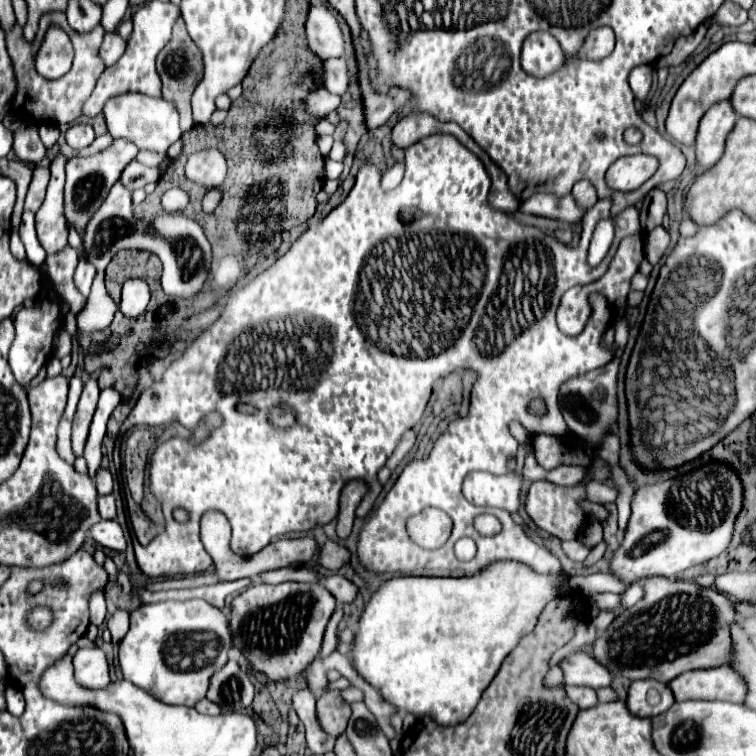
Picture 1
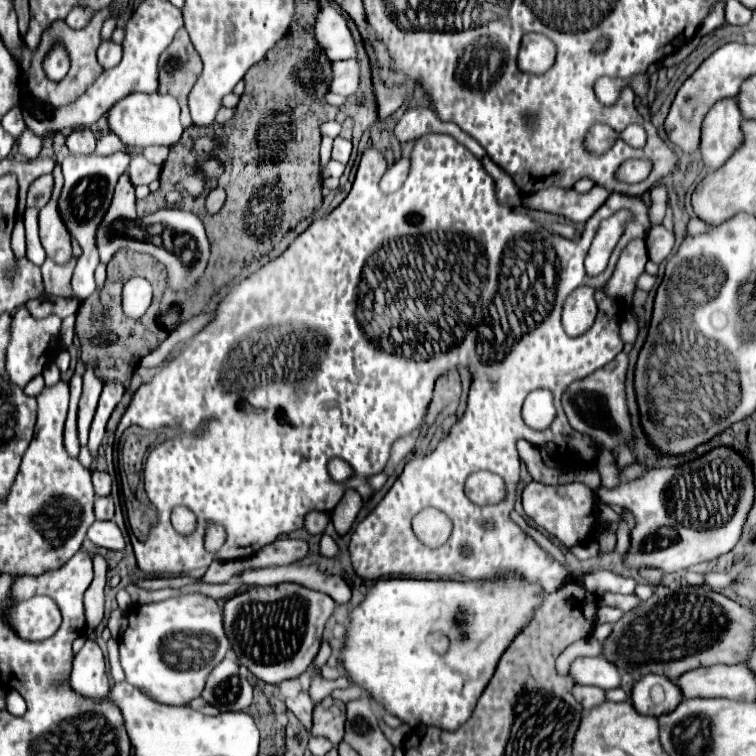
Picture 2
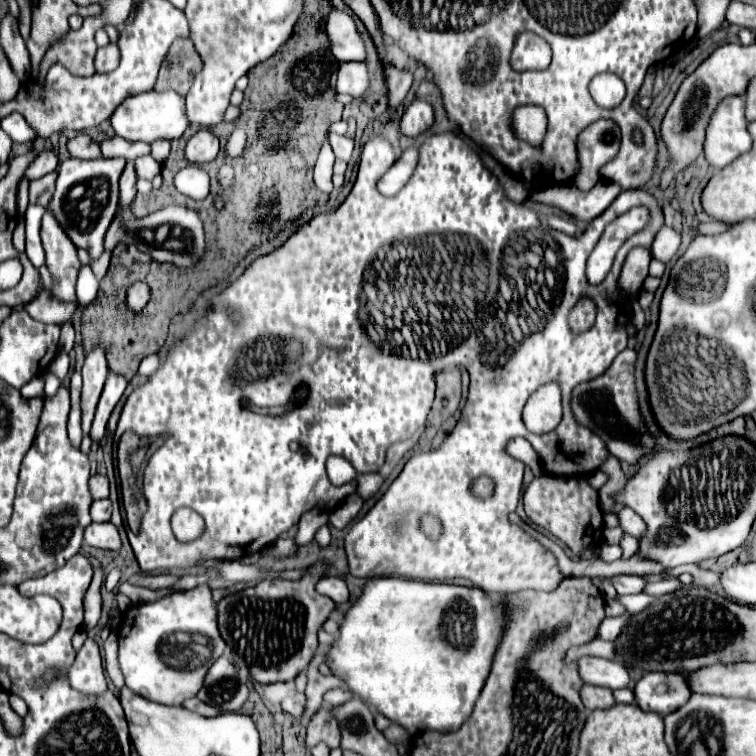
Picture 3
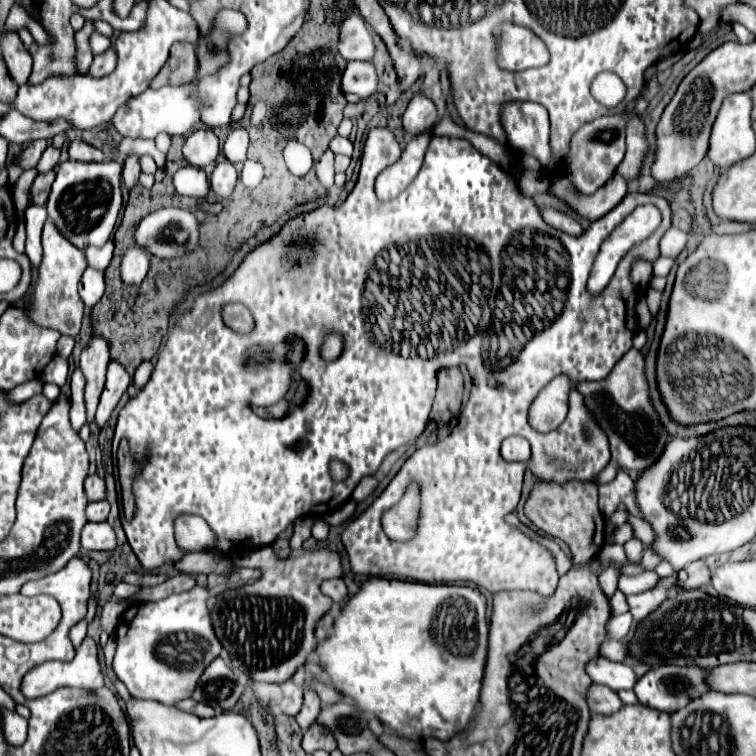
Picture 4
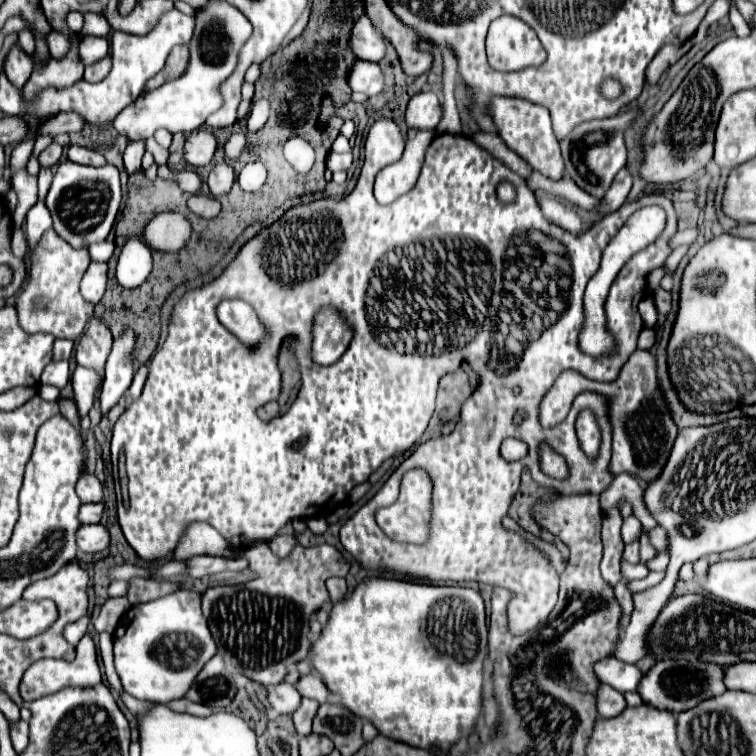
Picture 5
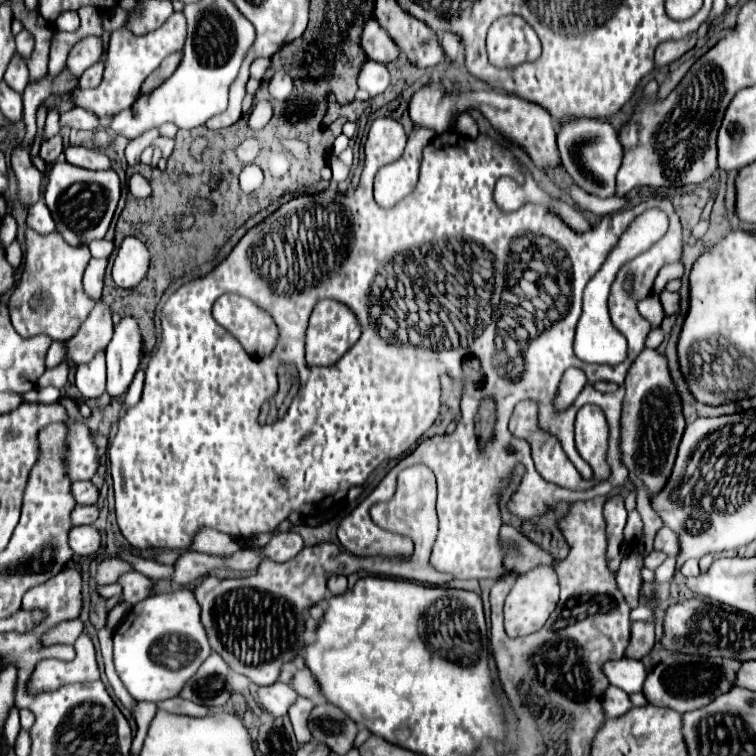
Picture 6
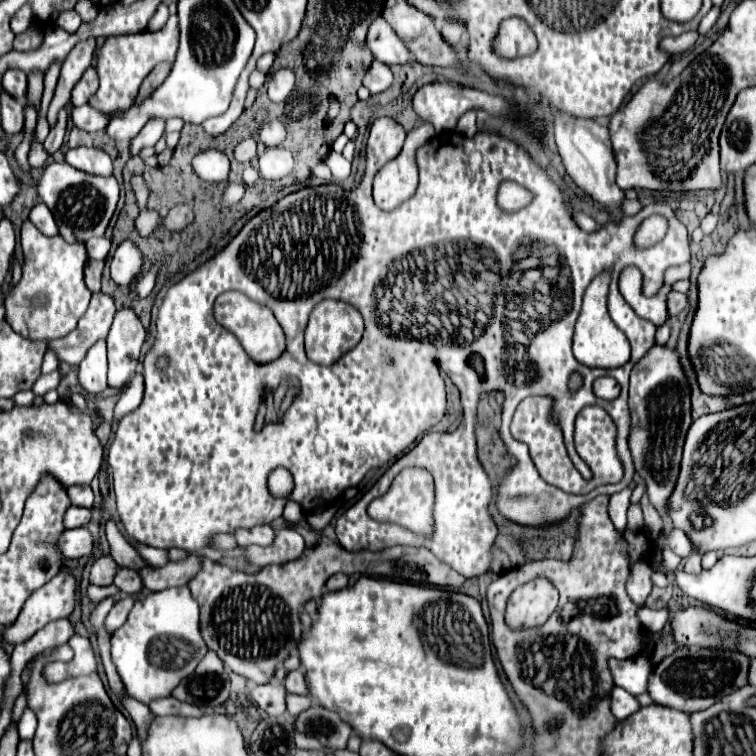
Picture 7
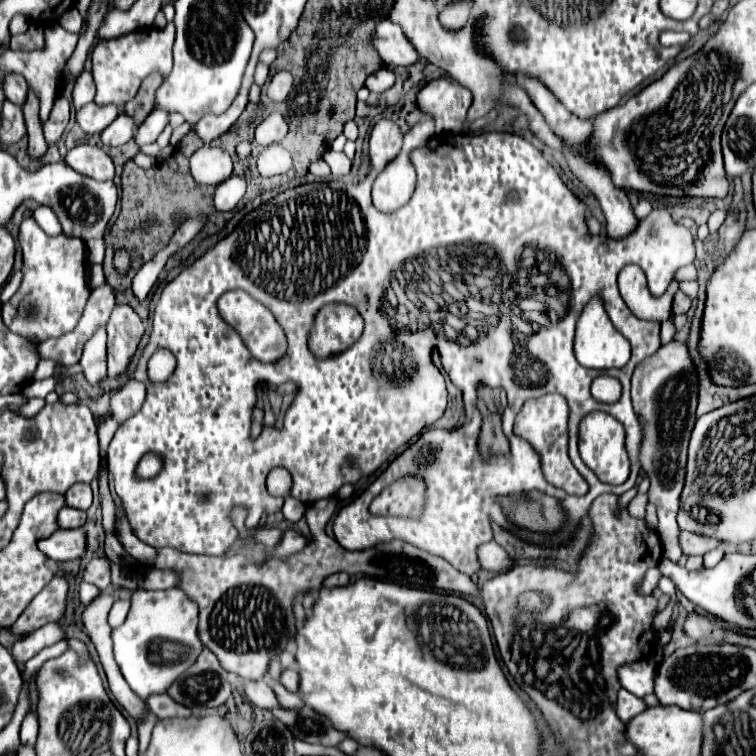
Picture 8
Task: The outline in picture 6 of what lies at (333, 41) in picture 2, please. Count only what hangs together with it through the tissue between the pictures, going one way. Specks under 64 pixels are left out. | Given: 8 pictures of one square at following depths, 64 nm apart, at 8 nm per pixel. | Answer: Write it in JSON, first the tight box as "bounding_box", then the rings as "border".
{"bounding_box":[360,18,400,64],"border":[[[368,18],[366,24],[364,24],[364,28],[362,28],[360,48],[364,50],[366,58],[382,62],[382,64],[396,60],[396,56],[400,54],[400,50],[390,40],[390,36],[386,34],[386,30],[382,30],[380,24],[374,18]]]}

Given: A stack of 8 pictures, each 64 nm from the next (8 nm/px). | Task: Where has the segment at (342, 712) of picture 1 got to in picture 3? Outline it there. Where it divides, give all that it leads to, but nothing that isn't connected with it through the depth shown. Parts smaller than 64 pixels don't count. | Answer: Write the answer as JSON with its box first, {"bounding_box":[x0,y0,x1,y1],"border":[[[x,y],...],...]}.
{"bounding_box":[306,708,340,748],"border":[[[320,708],[310,724],[308,724],[308,736],[306,736],[306,746],[312,748],[318,742],[326,742],[330,748],[340,746],[340,730],[336,724],[336,716],[332,716],[334,708]]]}

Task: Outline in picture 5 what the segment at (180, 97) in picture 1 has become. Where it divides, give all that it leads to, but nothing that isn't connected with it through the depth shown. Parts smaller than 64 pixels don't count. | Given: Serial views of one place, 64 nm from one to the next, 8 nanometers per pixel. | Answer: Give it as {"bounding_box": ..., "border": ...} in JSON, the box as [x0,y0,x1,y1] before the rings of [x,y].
{"bounding_box":[146,46,188,90],"border":[[[176,46],[176,48],[172,48],[164,68],[154,78],[148,80],[146,88],[154,90],[154,88],[166,84],[168,80],[174,80],[176,76],[182,76],[184,68],[188,68],[188,46]]]}

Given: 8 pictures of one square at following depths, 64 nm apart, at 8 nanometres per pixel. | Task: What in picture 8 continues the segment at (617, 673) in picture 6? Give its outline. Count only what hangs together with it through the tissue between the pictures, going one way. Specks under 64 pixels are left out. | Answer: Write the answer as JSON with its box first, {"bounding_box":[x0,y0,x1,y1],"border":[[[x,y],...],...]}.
{"bounding_box":[618,656,656,698],"border":[[[648,656],[644,660],[636,660],[632,664],[622,664],[618,668],[618,678],[622,688],[626,688],[630,694],[644,698],[646,694],[652,694],[654,690],[654,674],[656,674],[656,662]]]}

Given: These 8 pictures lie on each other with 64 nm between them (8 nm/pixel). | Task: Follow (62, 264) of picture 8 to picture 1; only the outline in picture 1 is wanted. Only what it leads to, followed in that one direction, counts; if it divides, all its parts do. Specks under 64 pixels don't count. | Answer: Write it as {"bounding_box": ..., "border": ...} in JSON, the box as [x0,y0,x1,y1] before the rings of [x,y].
{"bounding_box":[36,152,68,254],"border":[[[58,152],[50,162],[50,184],[44,204],[36,212],[36,232],[46,254],[56,254],[68,244],[68,228],[64,220],[64,168],[66,156]]]}

